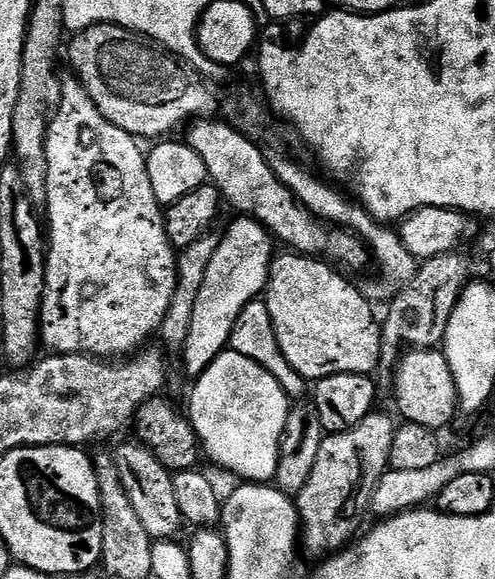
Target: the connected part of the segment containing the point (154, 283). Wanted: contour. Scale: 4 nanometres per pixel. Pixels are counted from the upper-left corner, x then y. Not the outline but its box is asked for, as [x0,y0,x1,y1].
[40,79,178,359]

